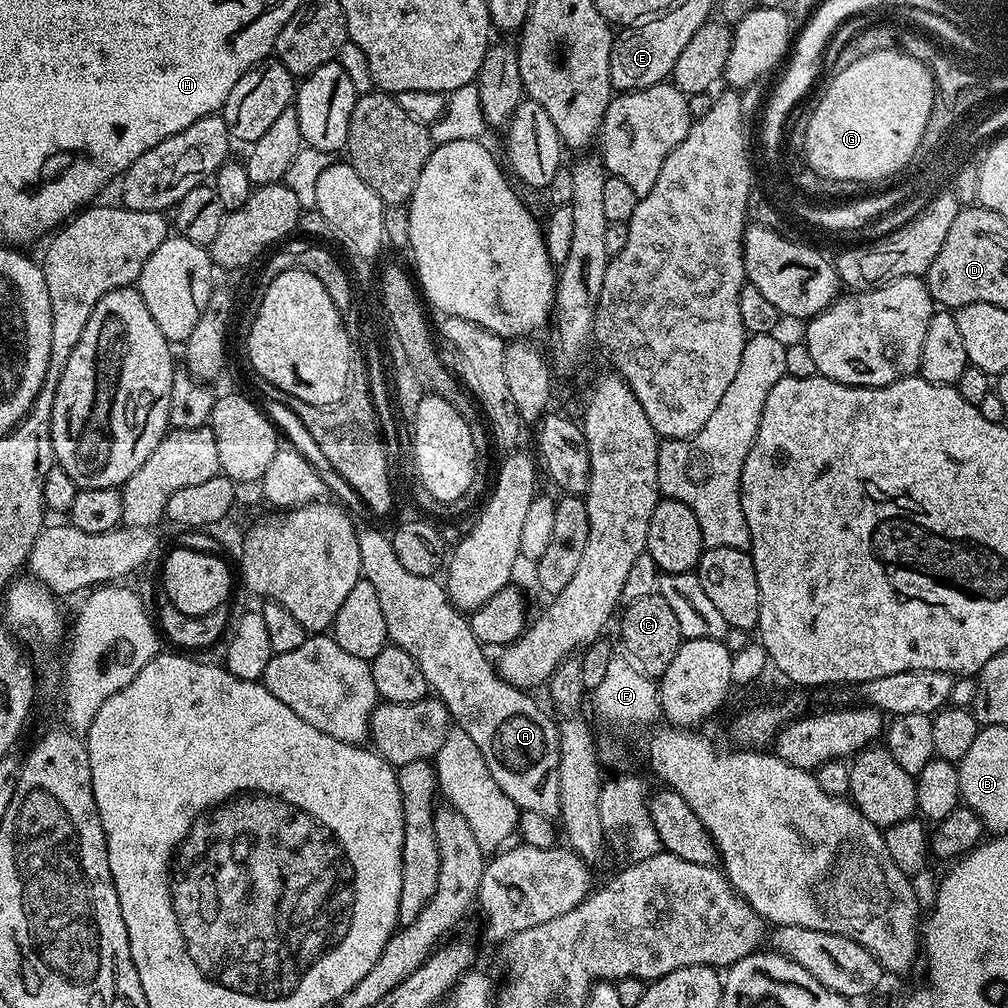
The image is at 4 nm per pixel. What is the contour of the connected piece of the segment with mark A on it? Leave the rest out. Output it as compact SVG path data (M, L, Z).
M372 528L369 532L361 531L359 533L360 541L358 542L358 554L360 555L360 571L363 579L370 582L370 586L374 586L375 592L378 594L378 602L382 606L382 618L386 618L386 630L388 631L388 639L393 645L402 650L406 650L406 654L410 654L410 658L414 658L414 662L418 662L418 666L422 666L422 674L426 674L426 682L429 689L434 693L435 699L440 700L446 706L449 717L454 721L455 727L459 731L470 734L470 739L474 742L474 746L478 746L478 750L482 750L482 758L486 758L486 766L490 770L490 774L494 778L494 782L498 782L498 786L502 788L503 794L513 800L520 810L525 812L533 812L534 814L546 814L547 816L556 818L560 815L560 795L558 794L558 762L560 761L560 730L555 719L551 720L534 701L531 700L529 693L523 688L515 688L510 686L510 682L506 682L500 677L500 673L496 671L493 661L488 661L485 645L481 644L478 638L474 638L474 630L470 630L468 625L468 616L461 612L459 608L452 605L443 583L439 584L439 579L430 576L419 576L418 574L410 574L410 570L406 570L406 566L402 566L402 562L398 562L398 554L394 554L394 546L391 539L387 535L383 536L378 529Z

